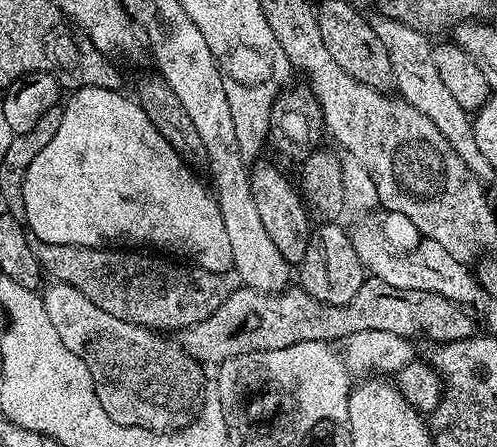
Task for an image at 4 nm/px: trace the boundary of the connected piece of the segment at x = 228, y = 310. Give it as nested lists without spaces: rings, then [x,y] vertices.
[[[374,277],[364,278],[361,289],[345,305],[317,301],[298,285],[270,293],[242,285],[236,288],[205,321],[178,332],[179,346],[196,362],[218,365],[245,353],[285,349],[305,341],[331,345],[334,339],[342,341],[353,333],[365,333],[365,329],[382,329],[384,333],[408,337],[424,331],[439,345],[472,338],[477,331],[476,320],[466,306],[421,289],[397,289],[397,285],[385,285],[385,281]]]

